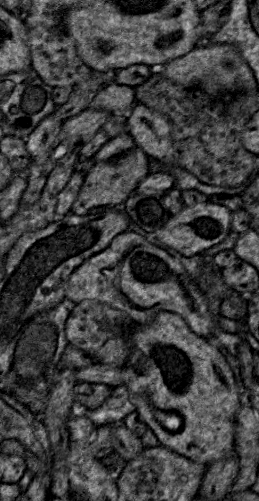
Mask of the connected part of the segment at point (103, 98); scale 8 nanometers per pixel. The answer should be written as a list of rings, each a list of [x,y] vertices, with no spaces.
[[[110,83],[98,91],[89,108],[111,114],[128,114],[136,102],[135,88]]]

